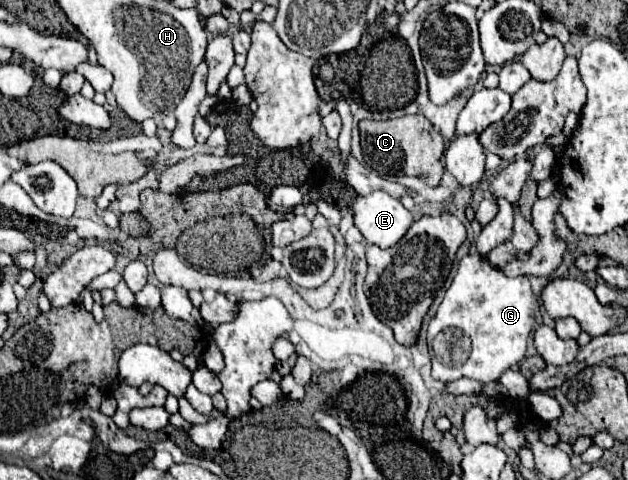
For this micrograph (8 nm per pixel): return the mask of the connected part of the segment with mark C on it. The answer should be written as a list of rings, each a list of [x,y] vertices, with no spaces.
[[[404,115],[388,121],[360,121],[360,145],[364,153],[364,163],[382,175],[414,175],[426,185],[436,187],[444,173],[442,153],[444,139],[432,127],[424,115]]]

